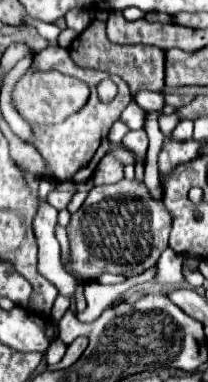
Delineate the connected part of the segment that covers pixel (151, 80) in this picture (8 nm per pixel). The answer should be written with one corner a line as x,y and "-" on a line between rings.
95,19
69,47
71,59
79,67
91,67
99,71
107,71
111,75
119,75
133,91
149,89
149,91
161,91
163,89
163,75
165,75
165,53
157,47
149,45
117,45
111,43
105,35
105,21

